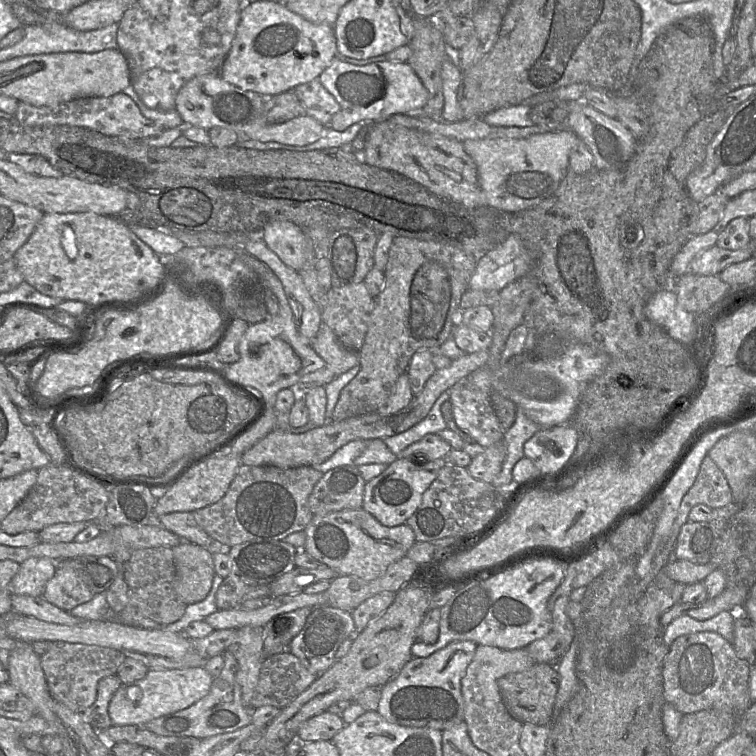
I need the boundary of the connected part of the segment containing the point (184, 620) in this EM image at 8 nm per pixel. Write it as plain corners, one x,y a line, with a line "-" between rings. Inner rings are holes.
215,574
213,584
207,597
198,603
186,606
186,610
182,618
172,624
161,626
163,630
175,633
183,633
185,628
194,621
205,621
212,613
218,610
216,605
216,593
223,582
223,578

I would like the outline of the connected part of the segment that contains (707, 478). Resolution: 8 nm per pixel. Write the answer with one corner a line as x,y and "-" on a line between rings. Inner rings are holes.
707,455
694,484
681,501
676,523
681,527
687,523
691,509
698,504
705,504
715,509
732,502
734,502
732,490
726,477

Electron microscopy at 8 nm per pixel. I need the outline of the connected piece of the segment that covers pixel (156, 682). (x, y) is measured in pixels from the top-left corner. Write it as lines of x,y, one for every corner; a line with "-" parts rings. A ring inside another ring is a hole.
204,666
185,669
149,669
143,679
132,684
122,684
111,698
108,714
112,725
144,726
156,718
188,708
208,694
213,680

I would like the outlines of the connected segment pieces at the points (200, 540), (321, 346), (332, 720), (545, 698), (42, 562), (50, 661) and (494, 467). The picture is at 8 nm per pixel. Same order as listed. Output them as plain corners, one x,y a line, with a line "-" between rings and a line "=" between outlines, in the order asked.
174,512
162,515
157,523
178,535
182,541
206,548
212,554
226,552
226,546
211,538
196,522
192,512
=
322,323
311,344
335,376
359,364
359,351
352,351
344,347
326,324
=
324,711
299,726
296,740
299,742
330,741
345,725
341,716
=
548,663
534,664
531,668
510,673
498,680
499,691
508,712
522,723
550,725
560,685
560,676
556,667
=
28,558
19,564
8,589
11,595
42,596
47,582
54,576
56,562
49,558
=
54,641
40,656
40,664
52,697
70,710
82,713
94,703
98,682
116,674
125,658
120,651
108,647
=
501,440
485,448
481,454
472,458
467,470
473,478
492,483
502,469
505,456
506,448
503,440

